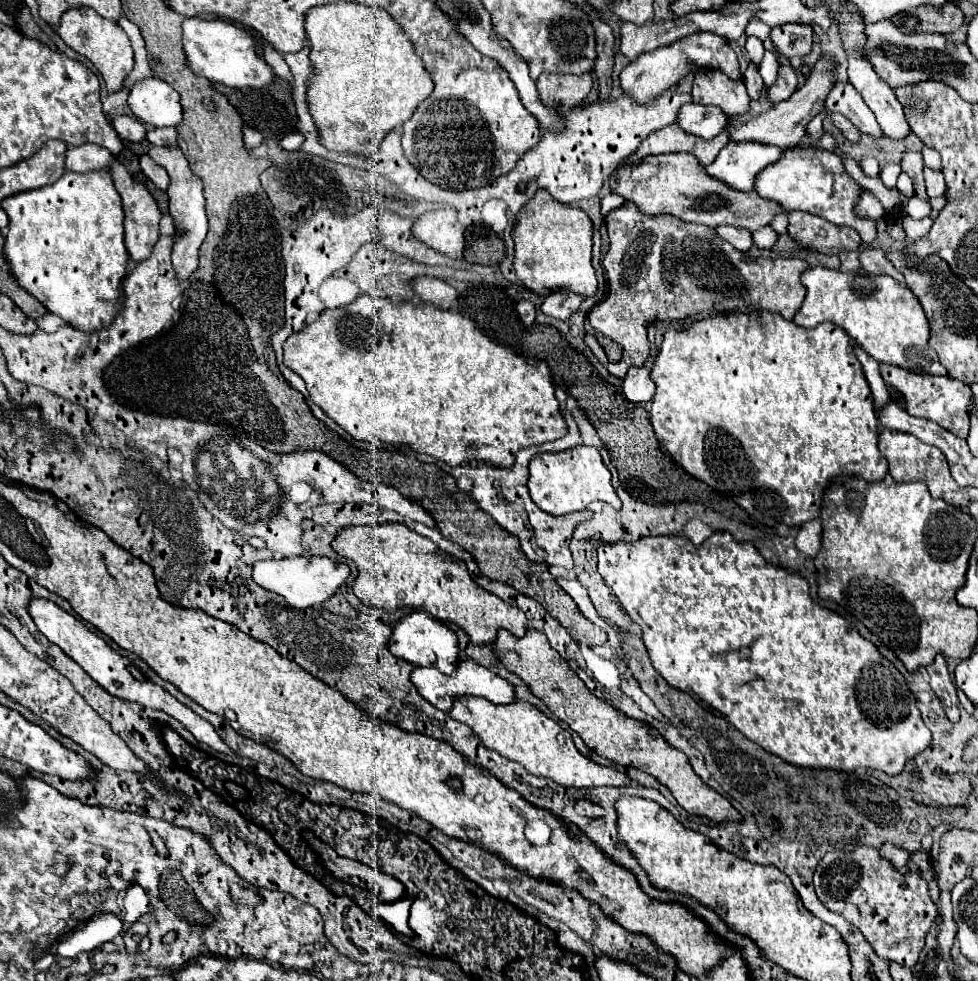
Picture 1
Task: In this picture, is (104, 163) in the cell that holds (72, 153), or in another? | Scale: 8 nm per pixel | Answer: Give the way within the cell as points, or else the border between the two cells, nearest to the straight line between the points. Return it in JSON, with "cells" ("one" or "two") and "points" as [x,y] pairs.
{"cells":"one","points":[[102,161]]}

